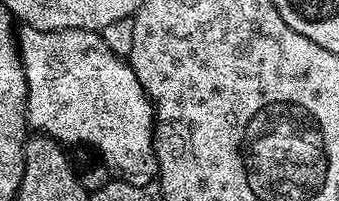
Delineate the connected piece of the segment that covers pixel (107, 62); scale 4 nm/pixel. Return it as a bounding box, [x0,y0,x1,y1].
[19,26,157,181]

